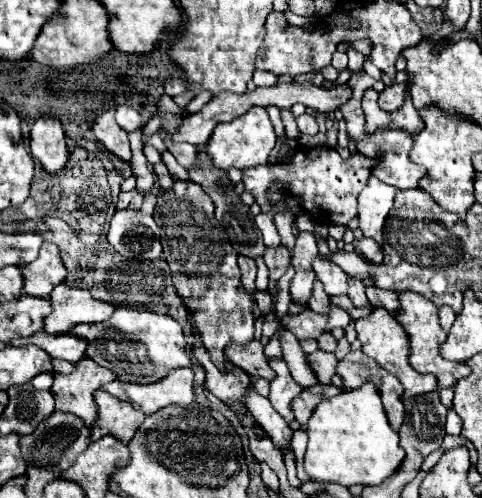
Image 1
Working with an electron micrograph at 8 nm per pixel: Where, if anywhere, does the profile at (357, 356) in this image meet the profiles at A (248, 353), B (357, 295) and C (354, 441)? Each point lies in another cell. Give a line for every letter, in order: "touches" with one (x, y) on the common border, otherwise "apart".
A: apart
B: apart
C: touches (360, 385)

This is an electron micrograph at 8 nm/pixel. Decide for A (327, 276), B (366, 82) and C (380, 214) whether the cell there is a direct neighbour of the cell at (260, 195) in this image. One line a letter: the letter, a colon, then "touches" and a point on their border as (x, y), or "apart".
A: apart
B: touches (370, 158)
C: touches (358, 195)

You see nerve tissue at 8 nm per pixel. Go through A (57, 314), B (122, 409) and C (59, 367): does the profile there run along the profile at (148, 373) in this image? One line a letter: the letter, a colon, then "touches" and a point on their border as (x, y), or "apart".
A: touches (92, 322)
B: apart
C: touches (102, 366)

